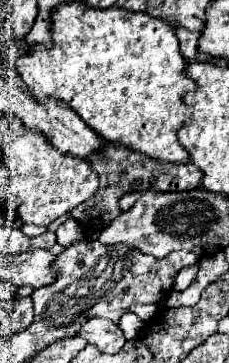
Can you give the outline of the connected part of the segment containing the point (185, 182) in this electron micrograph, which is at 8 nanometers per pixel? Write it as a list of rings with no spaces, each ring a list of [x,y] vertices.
[[[105,141],[105,147],[101,153],[95,153],[89,157],[91,169],[95,169],[101,177],[101,187],[99,193],[95,193],[93,199],[87,199],[83,205],[79,205],[73,215],[75,221],[79,221],[87,231],[101,231],[105,229],[113,219],[117,219],[123,211],[119,207],[119,199],[129,193],[129,191],[137,191],[137,193],[145,193],[145,191],[187,191],[187,189],[195,189],[199,187],[203,173],[199,169],[195,169],[193,163],[187,165],[163,165],[163,163],[155,163],[155,159],[151,157],[143,157],[141,153],[123,149],[119,145],[111,145]]]

